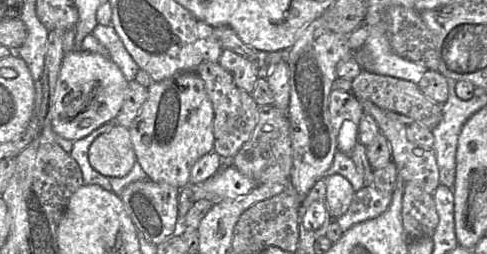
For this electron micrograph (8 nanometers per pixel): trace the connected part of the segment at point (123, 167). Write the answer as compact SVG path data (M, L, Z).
M115 125L99 135L90 145L90 165L107 177L124 177L137 161L129 129Z

